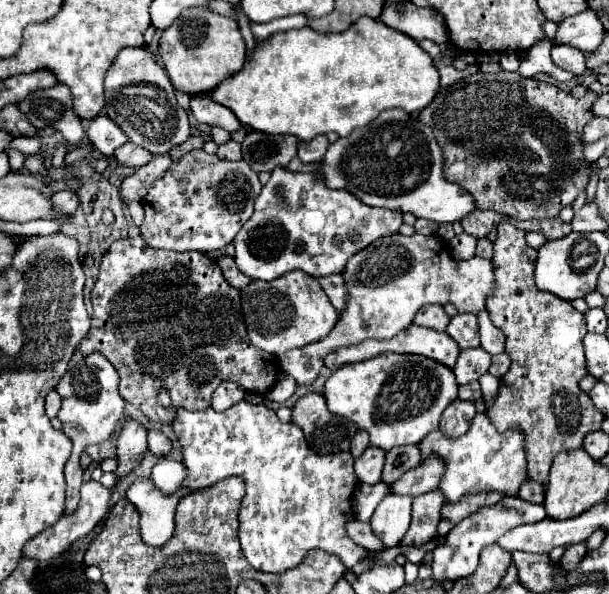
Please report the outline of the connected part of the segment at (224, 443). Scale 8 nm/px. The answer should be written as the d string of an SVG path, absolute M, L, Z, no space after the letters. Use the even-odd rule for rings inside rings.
M238 402L224 412L216 412L214 408L206 410L188 410L174 408L172 428L182 448L182 464L186 466L186 478L182 488L202 490L214 486L216 482L238 476L246 484L246 496L242 498L242 506L238 512L240 522L240 542L246 560L260 572L286 572L296 568L310 550L326 550L336 554L346 568L370 558L370 552L358 546L346 532L346 524L354 520L352 512L352 496L358 486L358 478L354 474L354 458L350 452L336 454L316 454L308 448L302 430L294 422L280 422L276 412L266 404L250 404Z

